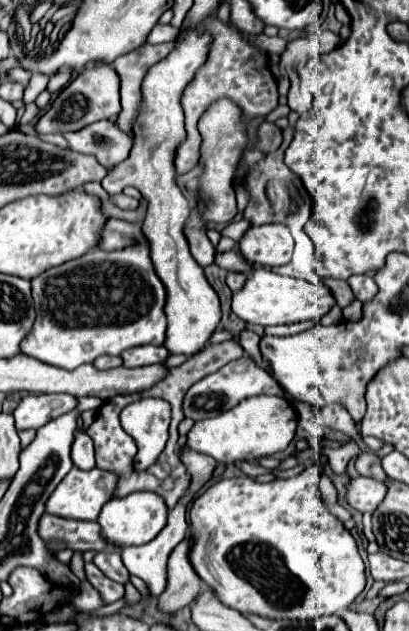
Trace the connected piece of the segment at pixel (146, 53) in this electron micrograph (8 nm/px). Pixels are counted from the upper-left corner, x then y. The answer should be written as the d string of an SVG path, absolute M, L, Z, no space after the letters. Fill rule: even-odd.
M161 43L161 45L141 45L141 49L133 49L133 53L125 53L121 57L117 57L117 61L111 63L111 67L117 71L119 79L121 79L121 107L123 111L119 113L119 119L117 119L117 125L131 135L131 129L133 129L133 115L137 115L137 105L139 105L139 87L141 87L141 81L147 73L147 69L161 61L169 51L173 49L173 43Z

